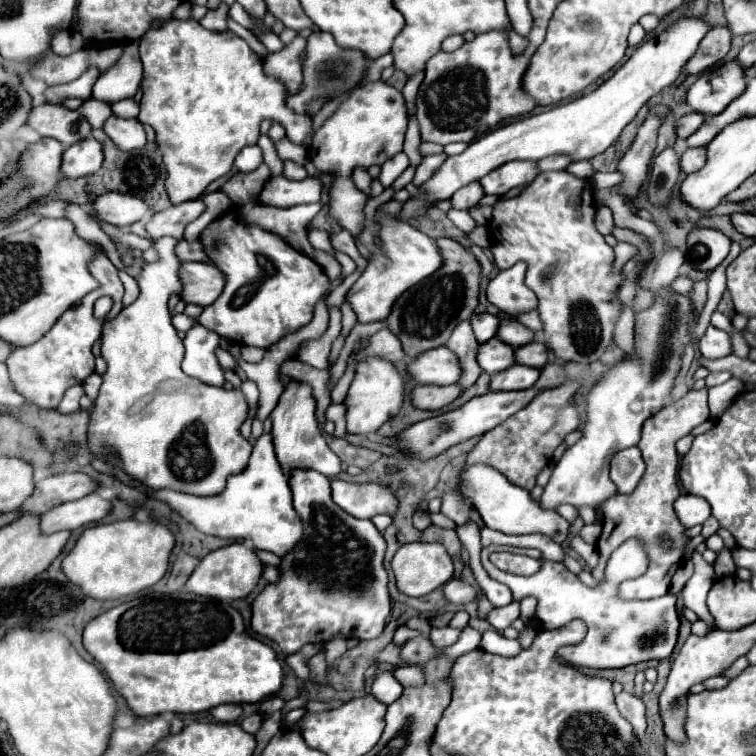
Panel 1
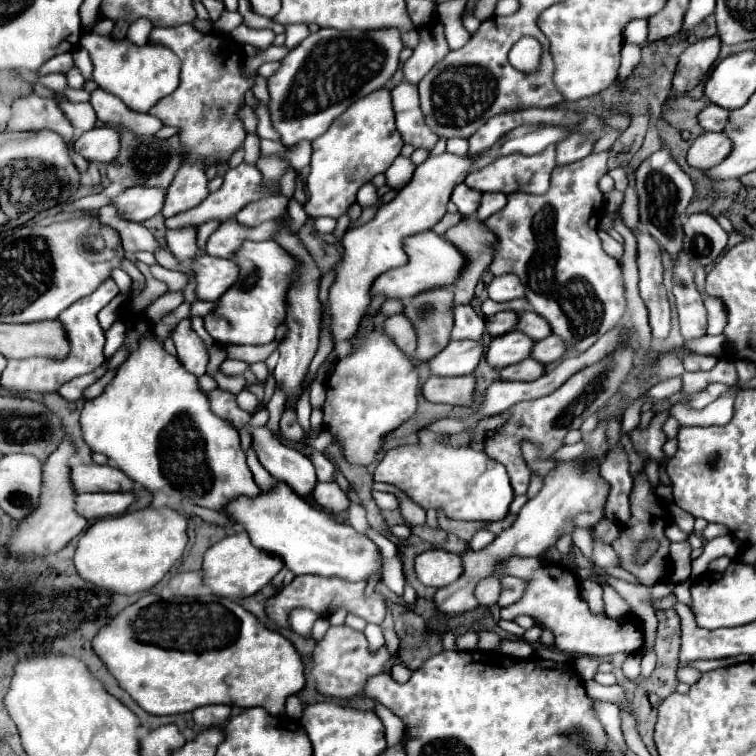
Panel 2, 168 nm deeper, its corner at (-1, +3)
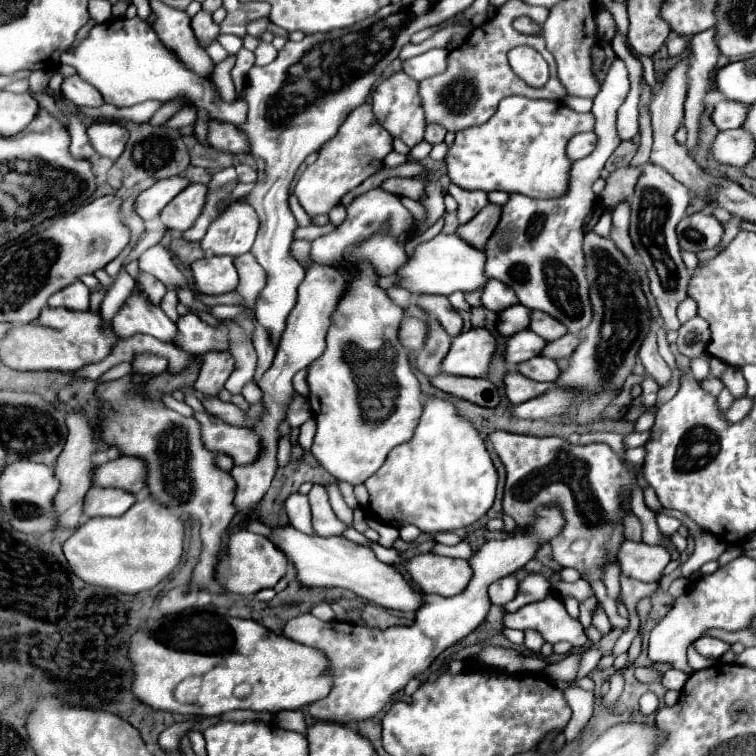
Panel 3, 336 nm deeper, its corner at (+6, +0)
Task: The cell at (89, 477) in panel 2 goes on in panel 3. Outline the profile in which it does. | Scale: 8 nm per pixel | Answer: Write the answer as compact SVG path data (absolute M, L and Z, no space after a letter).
M122 456L100 464L92 480L104 488L124 488L138 494L146 488L146 462L136 456Z

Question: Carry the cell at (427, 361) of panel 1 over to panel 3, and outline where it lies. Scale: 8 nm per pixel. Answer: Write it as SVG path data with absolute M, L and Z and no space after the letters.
M472 328L452 340L442 370L456 376L486 376L494 352L496 338L486 328Z

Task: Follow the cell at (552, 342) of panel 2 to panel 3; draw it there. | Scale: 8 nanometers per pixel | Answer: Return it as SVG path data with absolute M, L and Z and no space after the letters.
M566 334L566 336L562 336L562 338L554 340L554 342L550 342L550 344L544 348L542 356L554 358L554 360L570 358L570 356L572 356L572 352L576 350L578 342L580 342L580 340L578 340L578 336L574 336L574 334Z

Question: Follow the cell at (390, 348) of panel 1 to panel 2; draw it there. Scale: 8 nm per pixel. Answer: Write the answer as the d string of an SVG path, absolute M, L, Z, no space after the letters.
M399 313L399 315L385 319L383 331L395 341L395 345L407 357L415 355L415 329L411 329L411 323L407 321L407 317L401 317L401 313Z

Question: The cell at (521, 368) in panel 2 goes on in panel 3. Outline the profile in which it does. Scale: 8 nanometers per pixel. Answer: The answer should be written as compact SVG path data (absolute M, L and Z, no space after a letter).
M536 356L536 358L516 366L516 370L522 372L524 376L532 378L532 380L550 382L550 384L554 384L560 378L560 374L562 374L558 362L552 360L552 358L546 358L546 356Z

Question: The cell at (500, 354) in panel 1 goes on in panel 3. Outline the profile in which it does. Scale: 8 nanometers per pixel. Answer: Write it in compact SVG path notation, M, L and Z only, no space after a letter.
M532 330L518 332L516 336L508 338L508 342L506 342L506 362L508 364L526 362L534 356L540 356L544 346L546 346L546 340L540 338L538 334L534 334Z

